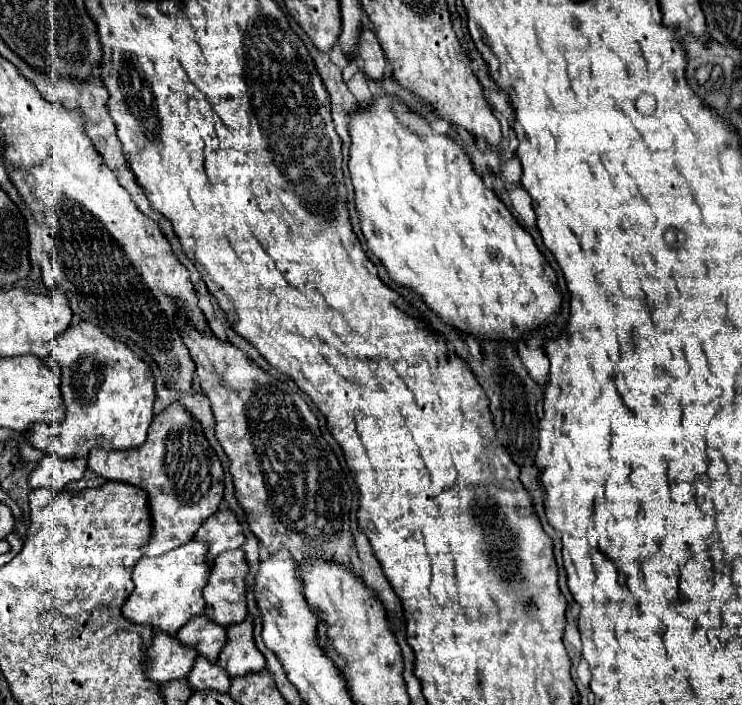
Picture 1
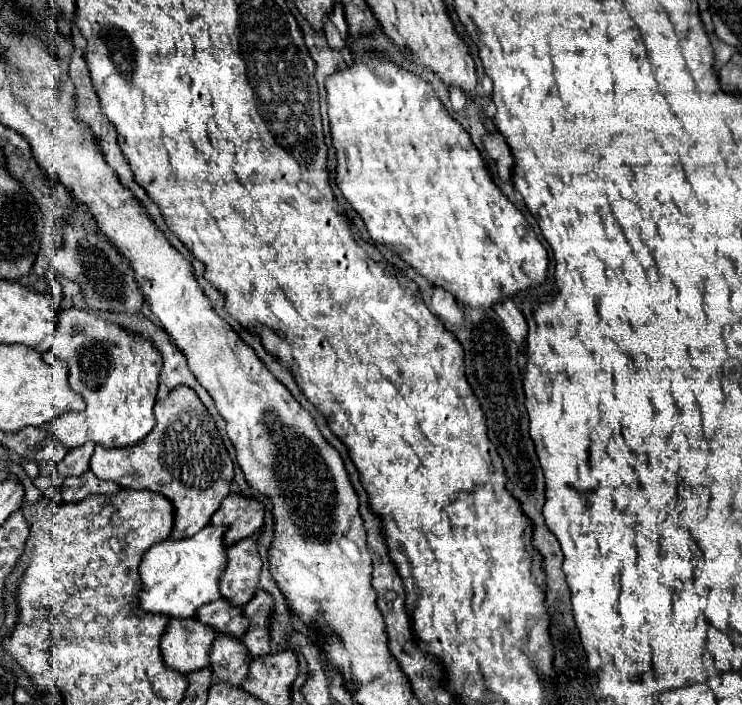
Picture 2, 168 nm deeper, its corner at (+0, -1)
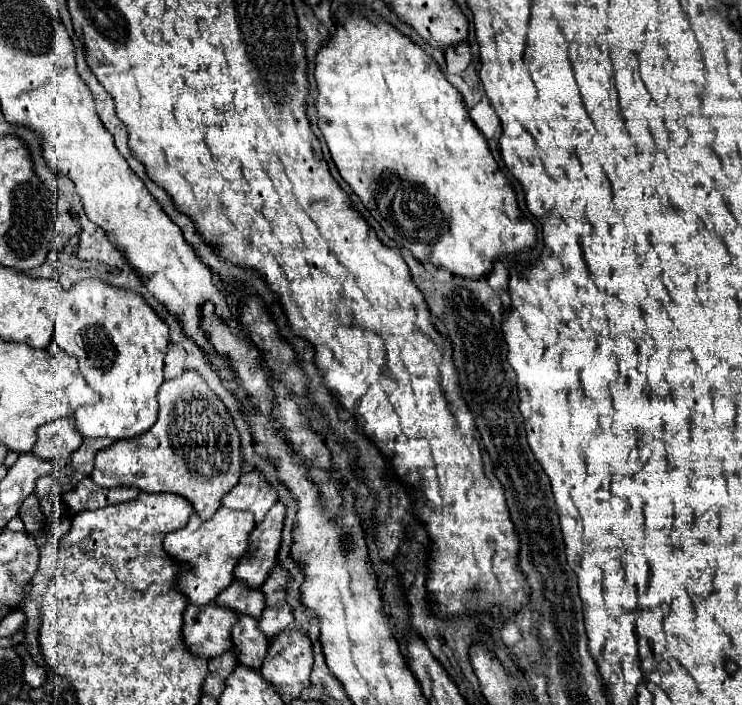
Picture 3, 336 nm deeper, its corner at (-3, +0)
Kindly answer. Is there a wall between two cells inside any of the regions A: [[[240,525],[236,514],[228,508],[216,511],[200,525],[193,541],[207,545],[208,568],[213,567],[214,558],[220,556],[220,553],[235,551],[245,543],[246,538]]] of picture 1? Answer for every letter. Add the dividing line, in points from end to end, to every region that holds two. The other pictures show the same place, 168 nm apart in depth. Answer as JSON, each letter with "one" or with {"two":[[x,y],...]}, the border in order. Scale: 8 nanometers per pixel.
{"A":"one"}

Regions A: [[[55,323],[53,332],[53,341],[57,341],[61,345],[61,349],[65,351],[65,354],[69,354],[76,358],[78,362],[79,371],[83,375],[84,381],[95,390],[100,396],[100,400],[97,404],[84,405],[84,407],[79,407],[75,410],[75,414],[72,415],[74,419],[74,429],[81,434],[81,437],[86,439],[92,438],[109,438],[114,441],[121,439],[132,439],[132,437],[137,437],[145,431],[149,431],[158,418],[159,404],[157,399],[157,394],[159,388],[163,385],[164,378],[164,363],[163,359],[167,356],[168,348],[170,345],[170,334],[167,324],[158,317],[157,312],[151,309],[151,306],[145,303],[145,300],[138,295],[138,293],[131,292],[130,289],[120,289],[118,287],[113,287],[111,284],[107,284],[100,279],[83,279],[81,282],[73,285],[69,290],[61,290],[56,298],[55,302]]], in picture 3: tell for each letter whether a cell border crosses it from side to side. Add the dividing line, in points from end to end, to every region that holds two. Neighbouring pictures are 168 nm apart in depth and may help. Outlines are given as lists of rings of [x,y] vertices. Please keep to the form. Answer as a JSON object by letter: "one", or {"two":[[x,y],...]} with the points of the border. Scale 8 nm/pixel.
{"A":"one"}

